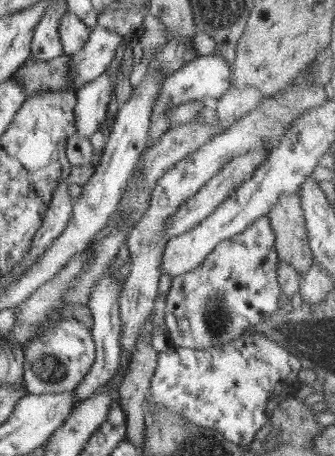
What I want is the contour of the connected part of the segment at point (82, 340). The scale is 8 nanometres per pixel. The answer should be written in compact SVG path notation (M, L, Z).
M66 315L48 326L23 348L23 381L28 394L62 393L76 390L95 360L95 343L91 328Z

